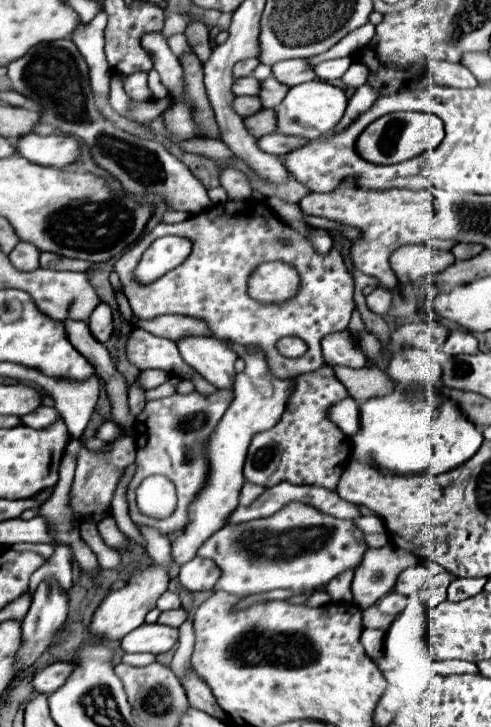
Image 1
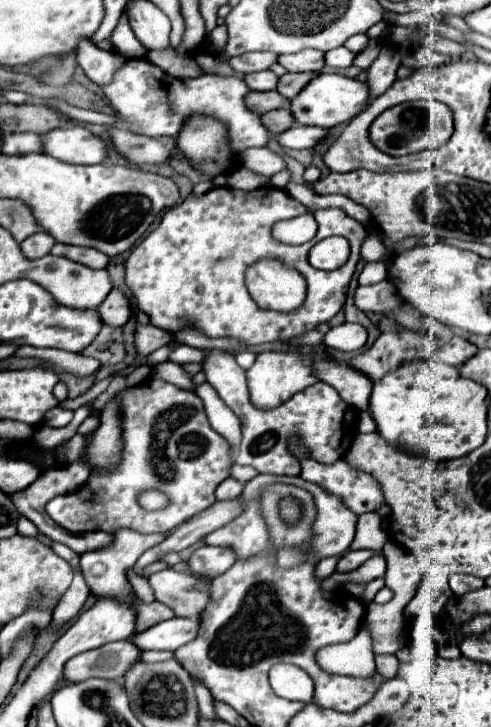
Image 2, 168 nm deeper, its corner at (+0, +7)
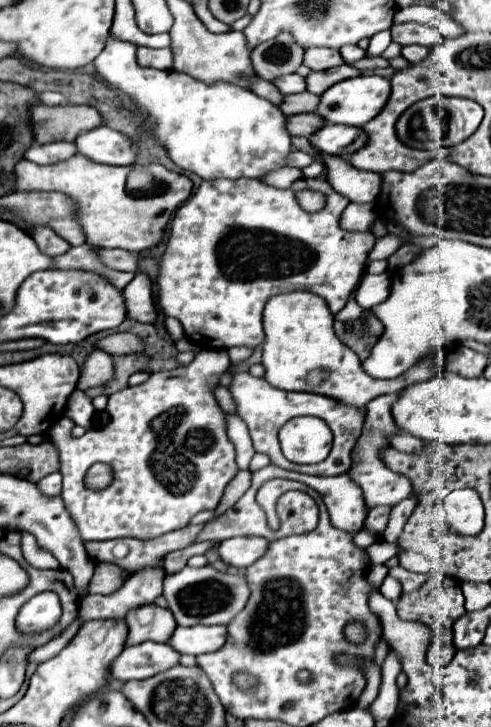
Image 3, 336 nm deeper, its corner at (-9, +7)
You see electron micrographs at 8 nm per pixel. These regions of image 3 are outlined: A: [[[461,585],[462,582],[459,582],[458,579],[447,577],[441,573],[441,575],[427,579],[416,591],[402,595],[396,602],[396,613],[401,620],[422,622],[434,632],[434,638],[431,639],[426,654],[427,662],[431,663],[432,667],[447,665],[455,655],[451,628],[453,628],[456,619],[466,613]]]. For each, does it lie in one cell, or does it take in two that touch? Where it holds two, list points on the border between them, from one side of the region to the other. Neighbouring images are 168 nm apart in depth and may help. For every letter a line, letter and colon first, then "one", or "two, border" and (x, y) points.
A: one

